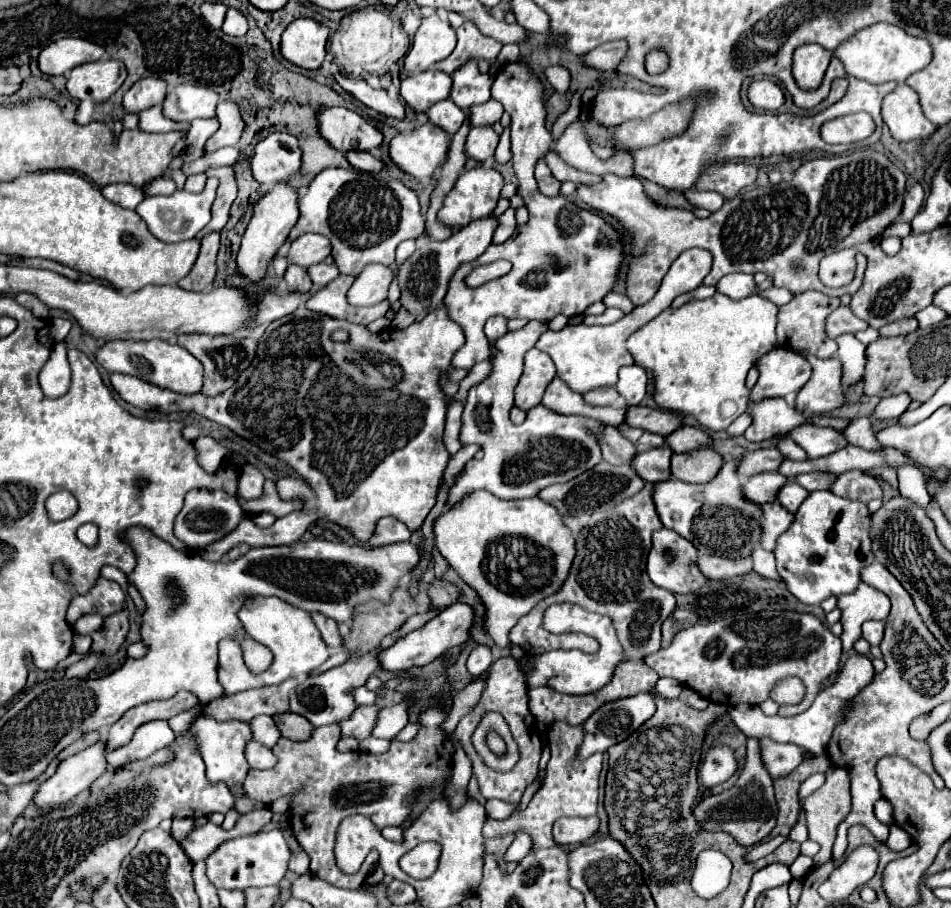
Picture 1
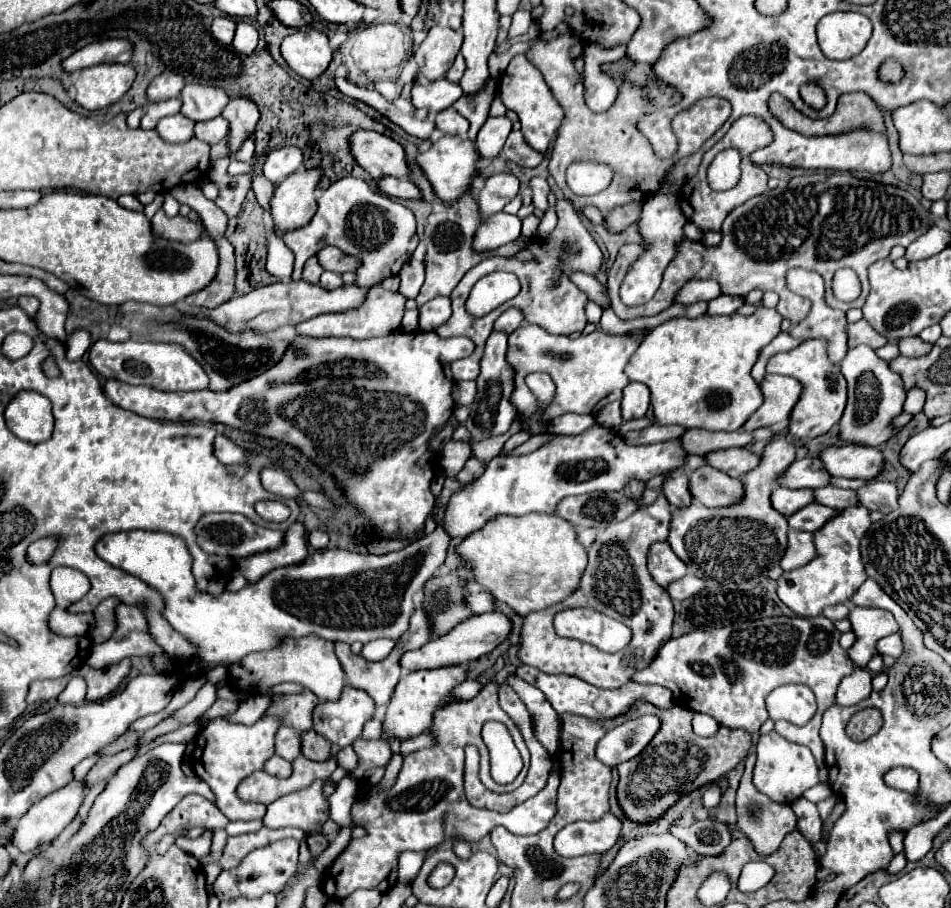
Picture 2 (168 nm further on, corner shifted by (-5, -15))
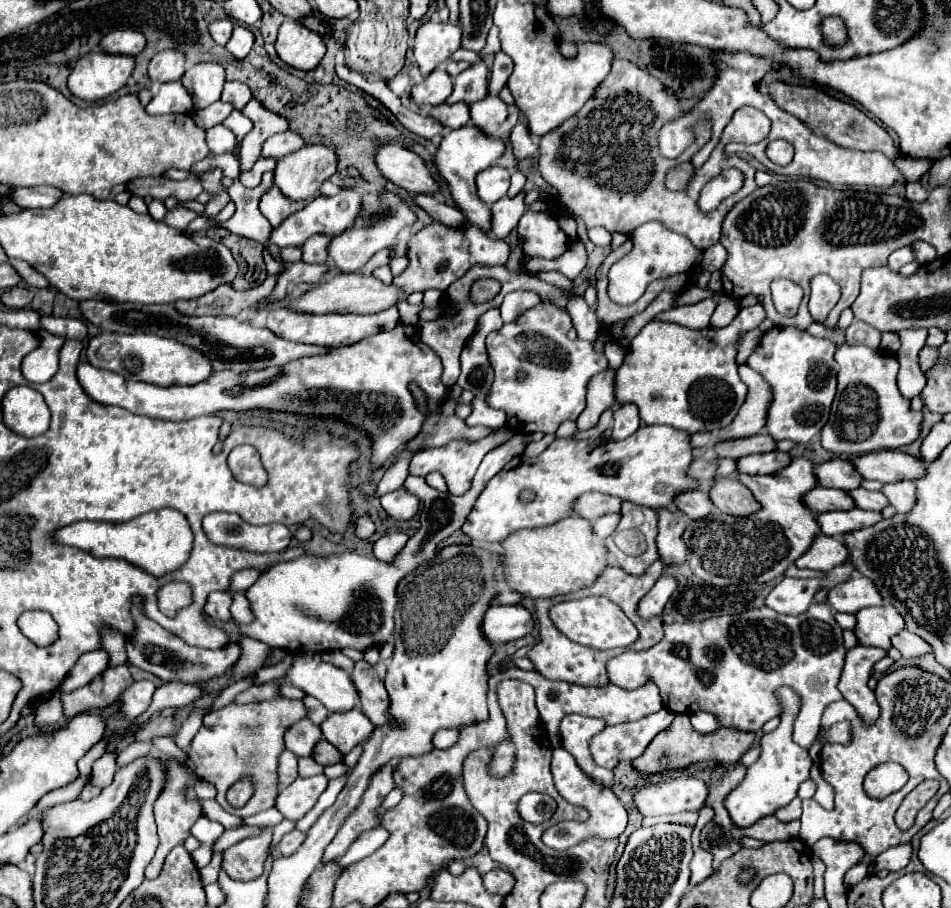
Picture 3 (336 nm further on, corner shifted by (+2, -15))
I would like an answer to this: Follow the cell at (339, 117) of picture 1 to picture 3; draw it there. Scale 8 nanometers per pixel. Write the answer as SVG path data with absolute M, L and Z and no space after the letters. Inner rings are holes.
M399 143L381 145L377 149L377 167L389 181L411 193L433 195L439 191L439 183L431 177L425 161Z

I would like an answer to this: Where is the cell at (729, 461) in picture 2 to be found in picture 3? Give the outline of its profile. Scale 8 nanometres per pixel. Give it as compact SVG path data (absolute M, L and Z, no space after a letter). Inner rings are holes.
M773 451L773 453L761 453L761 455L747 455L739 459L739 469L743 473L759 473L759 475L773 475L777 471L781 471L781 467L787 467L791 463L791 455L789 453L781 453L781 451Z

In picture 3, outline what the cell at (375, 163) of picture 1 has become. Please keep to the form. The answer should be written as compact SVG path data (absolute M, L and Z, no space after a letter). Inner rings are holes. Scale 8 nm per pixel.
M419 195L419 197L417 197L417 205L419 205L421 209L425 209L435 221L445 223L447 227L463 227L463 225L467 223L467 219L465 219L465 215L461 213L459 207L447 205L447 203L441 201L439 197Z

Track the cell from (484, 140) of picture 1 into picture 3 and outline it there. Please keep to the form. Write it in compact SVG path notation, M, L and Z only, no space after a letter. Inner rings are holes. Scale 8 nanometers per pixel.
M487 95L485 99L471 105L471 123L481 127L487 135L495 135L499 125L507 119L507 103L497 95Z

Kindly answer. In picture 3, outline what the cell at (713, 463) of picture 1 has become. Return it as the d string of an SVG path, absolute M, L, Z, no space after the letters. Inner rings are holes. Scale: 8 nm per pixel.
M713 479L709 495L721 513L729 513L735 517L753 515L753 511L761 507L753 499L753 493L749 493L749 489L737 479Z

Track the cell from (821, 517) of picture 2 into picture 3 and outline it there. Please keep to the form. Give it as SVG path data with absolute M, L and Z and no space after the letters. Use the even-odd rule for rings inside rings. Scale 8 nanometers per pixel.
M851 509L851 511L835 511L823 513L817 517L821 525L821 533L825 535L845 535L849 531L857 531L861 527L879 523L883 519L881 513L865 511L865 509Z

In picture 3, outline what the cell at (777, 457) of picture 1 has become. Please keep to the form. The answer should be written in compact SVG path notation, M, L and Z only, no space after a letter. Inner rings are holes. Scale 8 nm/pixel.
M833 459L821 465L815 465L815 475L821 483L821 487L839 487L845 491L853 491L859 489L861 483L865 481L861 477L859 471L855 471L855 467L851 465L851 461L841 461L841 459Z

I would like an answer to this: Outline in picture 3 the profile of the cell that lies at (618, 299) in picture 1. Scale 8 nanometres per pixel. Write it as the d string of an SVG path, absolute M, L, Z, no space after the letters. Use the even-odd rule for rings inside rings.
M529 209L521 217L521 221L517 225L517 233L519 233L519 239L523 239L522 251L528 258L554 259L559 257L563 251L567 251L567 247L569 247L569 237L559 227L557 215L553 215L551 211L531 211Z

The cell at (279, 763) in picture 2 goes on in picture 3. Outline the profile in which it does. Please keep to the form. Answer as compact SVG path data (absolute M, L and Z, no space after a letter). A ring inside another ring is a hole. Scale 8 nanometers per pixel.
M283 751L283 755L279 757L279 783L281 787L287 787L289 783L293 783L293 779L297 779L297 755L293 755L291 751Z

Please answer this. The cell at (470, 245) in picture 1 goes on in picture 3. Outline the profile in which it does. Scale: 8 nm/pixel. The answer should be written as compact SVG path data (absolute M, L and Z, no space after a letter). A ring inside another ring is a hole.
M525 191L517 193L515 197L503 197L497 203L491 205L493 211L493 235L497 239L503 239L511 233L511 229L517 227L519 219L523 217L523 213L527 211L525 205Z

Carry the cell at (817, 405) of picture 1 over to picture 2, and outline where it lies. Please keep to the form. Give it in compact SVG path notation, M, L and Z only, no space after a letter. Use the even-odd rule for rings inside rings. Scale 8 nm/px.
M806 341L798 345L792 351L778 353L770 357L766 365L768 373L780 373L798 379L804 385L802 397L792 409L792 421L788 425L788 431L800 439L800 437L818 437L826 431L830 431L842 417L842 411L846 407L846 379L840 373L838 365L828 363L826 357L826 343L824 341Z

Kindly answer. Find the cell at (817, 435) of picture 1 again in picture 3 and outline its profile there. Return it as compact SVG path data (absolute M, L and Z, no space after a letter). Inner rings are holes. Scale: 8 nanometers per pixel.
M897 449L873 451L863 457L851 459L857 471L865 479L877 479L883 483L899 483L899 481L917 481L927 471L927 461L921 457L907 455Z

